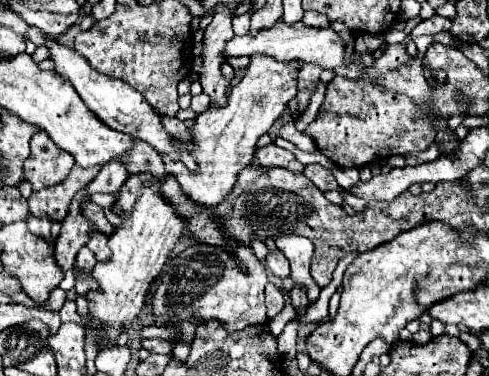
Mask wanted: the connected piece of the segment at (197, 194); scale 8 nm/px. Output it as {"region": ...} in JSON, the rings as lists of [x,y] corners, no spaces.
{"region":[[[252,55],[246,75],[240,83],[232,85],[226,105],[210,103],[208,111],[202,113],[190,129],[192,141],[186,141],[186,147],[190,149],[198,169],[190,171],[182,165],[182,161],[170,161],[170,157],[162,157],[166,171],[174,175],[182,187],[182,193],[190,201],[208,209],[220,205],[220,201],[234,187],[238,173],[252,161],[258,137],[268,133],[272,123],[282,115],[288,101],[294,97],[296,75],[298,69],[292,63],[278,63],[266,55]]]}

